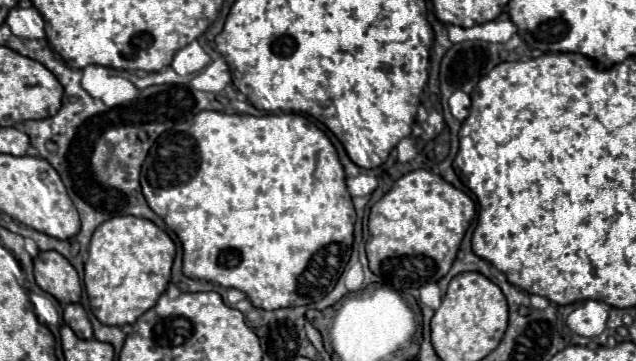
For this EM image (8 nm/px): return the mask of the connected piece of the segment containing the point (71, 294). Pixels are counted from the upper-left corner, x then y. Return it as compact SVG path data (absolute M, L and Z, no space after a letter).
M41 251L41 255L37 255L35 281L61 305L79 303L81 299L79 275L75 267L57 251Z

